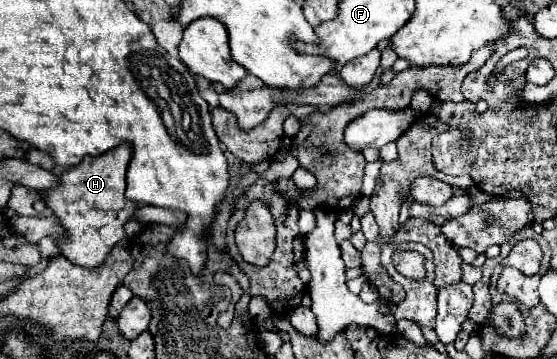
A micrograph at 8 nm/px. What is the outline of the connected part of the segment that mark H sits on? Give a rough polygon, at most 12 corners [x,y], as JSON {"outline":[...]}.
{"outline":[[128,144],[84,156],[38,192],[70,262],[98,268],[136,202]]}

